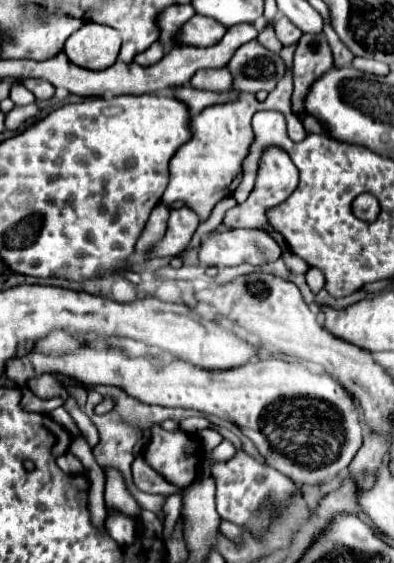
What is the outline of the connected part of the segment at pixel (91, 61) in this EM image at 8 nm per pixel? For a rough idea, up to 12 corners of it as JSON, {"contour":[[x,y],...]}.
{"contour":[[83,24],[63,46],[77,66],[105,70],[121,36],[103,24]]}

